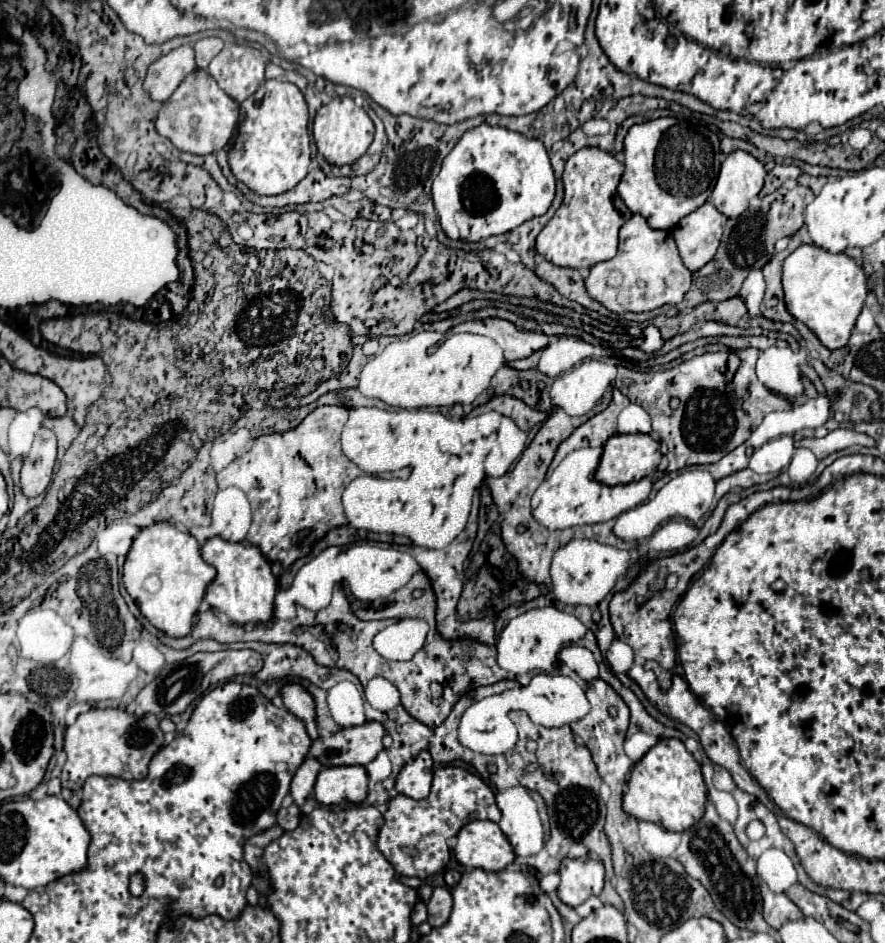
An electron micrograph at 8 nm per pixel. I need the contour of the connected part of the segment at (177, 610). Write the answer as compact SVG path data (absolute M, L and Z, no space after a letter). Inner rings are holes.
M158 521L142 527L124 561L124 587L138 603L142 615L158 629L172 637L190 633L194 615L204 597L206 585L214 579L216 571L200 557L198 541L172 523Z

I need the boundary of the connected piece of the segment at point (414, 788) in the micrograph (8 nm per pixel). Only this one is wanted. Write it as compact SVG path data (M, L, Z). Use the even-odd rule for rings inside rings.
M422 751L414 761L402 767L400 775L396 777L396 791L412 799L424 799L430 793L432 771L434 761L430 759L428 751Z

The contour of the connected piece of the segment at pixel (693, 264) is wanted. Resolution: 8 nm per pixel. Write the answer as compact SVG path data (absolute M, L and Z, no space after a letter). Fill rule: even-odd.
M710 201L678 221L672 233L680 257L690 271L698 271L710 259L714 259L722 239L724 223L726 215L722 215Z

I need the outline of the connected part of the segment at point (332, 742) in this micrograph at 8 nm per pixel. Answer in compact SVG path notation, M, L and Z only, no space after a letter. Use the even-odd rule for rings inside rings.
M368 721L360 727L340 729L330 737L318 737L310 747L310 757L316 757L322 767L334 765L368 765L382 749L386 729L382 723Z

